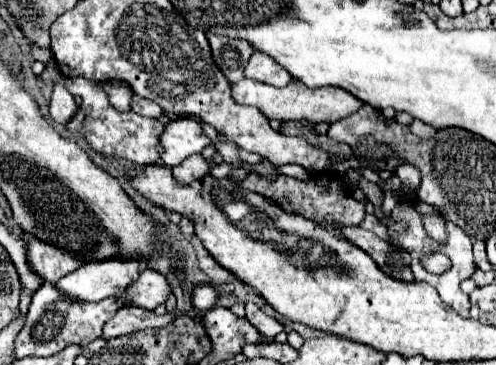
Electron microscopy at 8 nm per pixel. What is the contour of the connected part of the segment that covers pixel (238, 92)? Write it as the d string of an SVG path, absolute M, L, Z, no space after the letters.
M296 78L290 80L288 86L284 88L276 88L270 84L262 84L256 80L240 80L236 84L232 84L232 98L242 104L242 106L256 106L268 120L308 120L312 124L318 122L336 122L346 118L348 114L354 114L360 110L362 102L358 98L354 98L350 92L336 88L336 86L326 86L326 88L308 88L306 84L298 82Z

